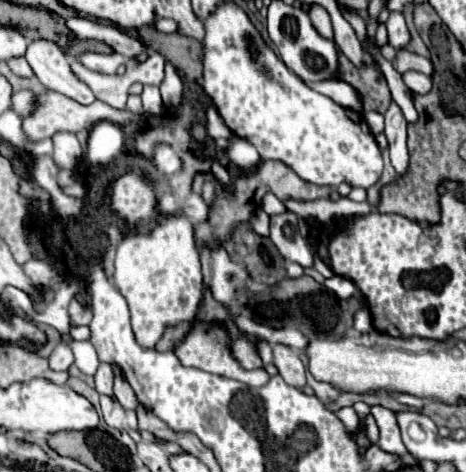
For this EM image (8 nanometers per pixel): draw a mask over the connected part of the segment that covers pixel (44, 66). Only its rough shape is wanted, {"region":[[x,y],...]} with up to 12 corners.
{"region":[[32,40],[26,60],[48,90],[84,106],[90,88],[58,44]]}

